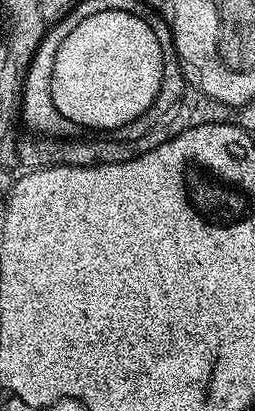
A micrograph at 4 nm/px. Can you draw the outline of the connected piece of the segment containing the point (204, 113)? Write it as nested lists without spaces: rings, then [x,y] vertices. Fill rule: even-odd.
[[[202,95],[198,99],[187,98],[170,116],[169,120],[157,124],[148,133],[138,140],[122,140],[117,137],[111,139],[82,139],[75,138],[45,138],[30,137],[18,143],[18,159],[23,163],[23,168],[37,169],[40,167],[99,167],[100,165],[120,165],[122,162],[132,161],[168,140],[182,134],[188,129],[199,127],[205,123],[226,121],[231,118],[232,108],[224,101],[216,101],[212,97]]]

